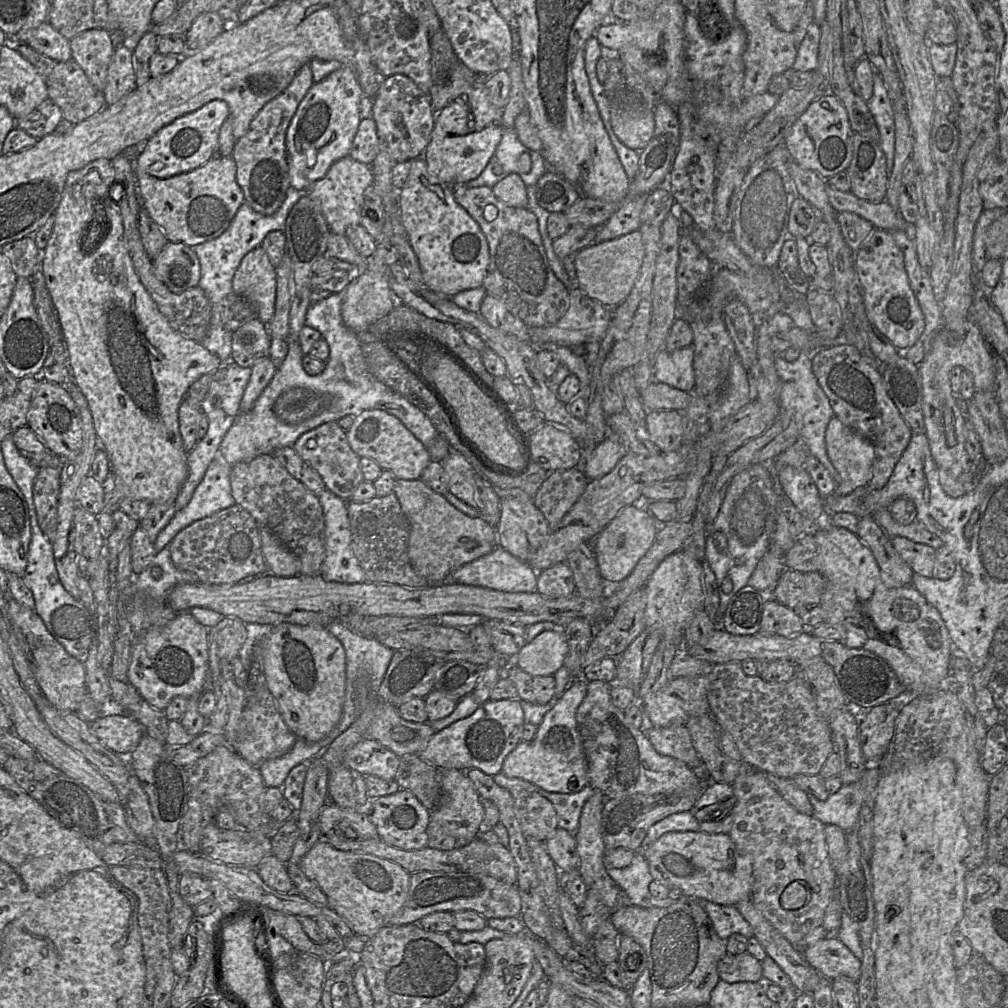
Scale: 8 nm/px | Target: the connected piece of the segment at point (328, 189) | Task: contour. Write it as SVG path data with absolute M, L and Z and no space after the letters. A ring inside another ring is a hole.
M347 155L335 161L325 176L315 181L305 192L318 200L329 230L346 236L351 226L360 224L364 193L372 182L373 175L370 165L356 161Z

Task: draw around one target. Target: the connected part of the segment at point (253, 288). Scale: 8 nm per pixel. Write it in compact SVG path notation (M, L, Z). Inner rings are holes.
M261 245L242 258L232 279L232 291L253 305L262 323L268 324L273 318L276 272Z

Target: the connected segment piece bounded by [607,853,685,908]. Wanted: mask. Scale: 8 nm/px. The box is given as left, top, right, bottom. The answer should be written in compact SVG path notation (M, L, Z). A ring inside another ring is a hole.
M634 854L633 860L628 867L607 869L608 875L625 892L629 905L640 906L644 908L666 908L680 901L681 896L671 896L665 899L656 899L652 897L649 891L649 885L654 880L649 864L642 854Z

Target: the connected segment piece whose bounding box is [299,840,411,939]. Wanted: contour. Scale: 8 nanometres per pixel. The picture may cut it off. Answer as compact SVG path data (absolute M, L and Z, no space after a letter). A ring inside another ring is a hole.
M319 840L304 856L299 866L304 874L326 894L328 907L341 916L355 934L366 939L388 926L389 920L407 900L411 874L400 865L372 854L338 850L326 840Z

